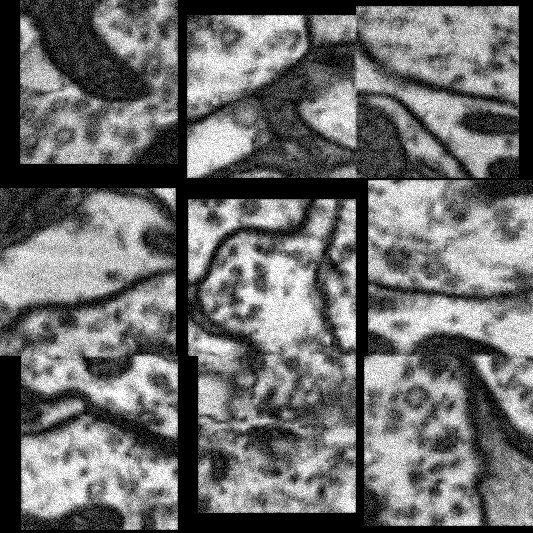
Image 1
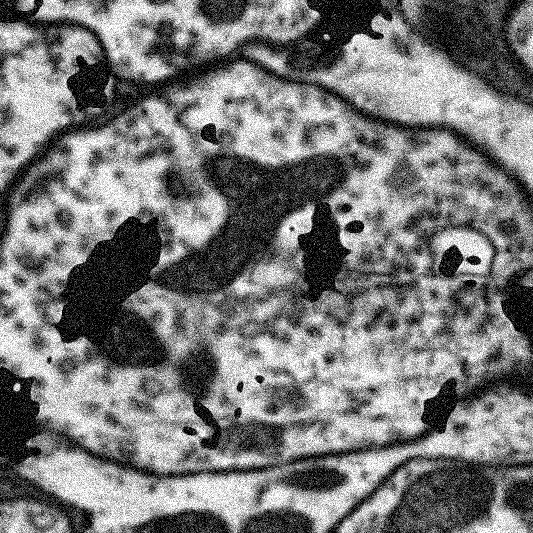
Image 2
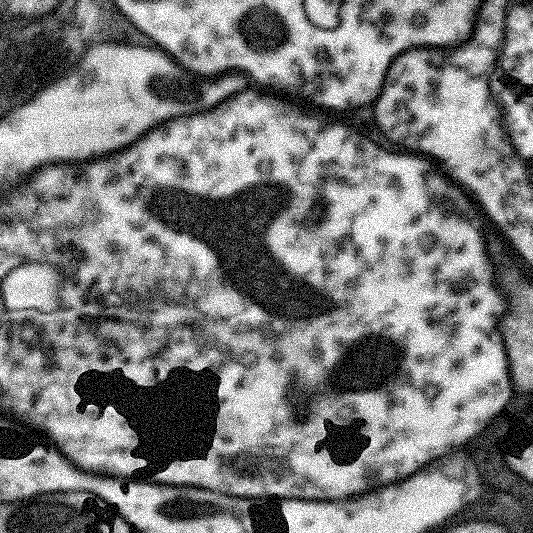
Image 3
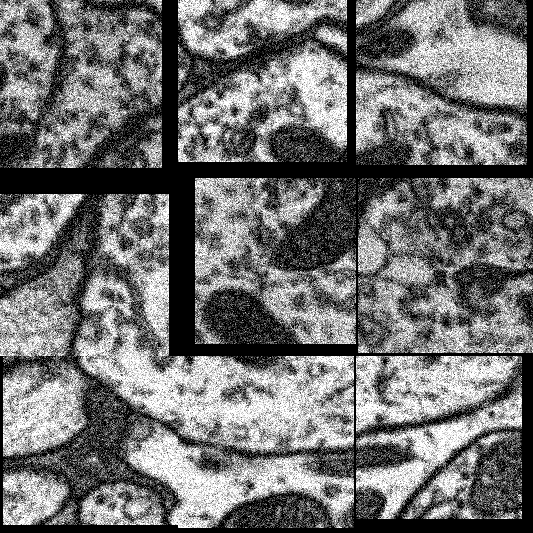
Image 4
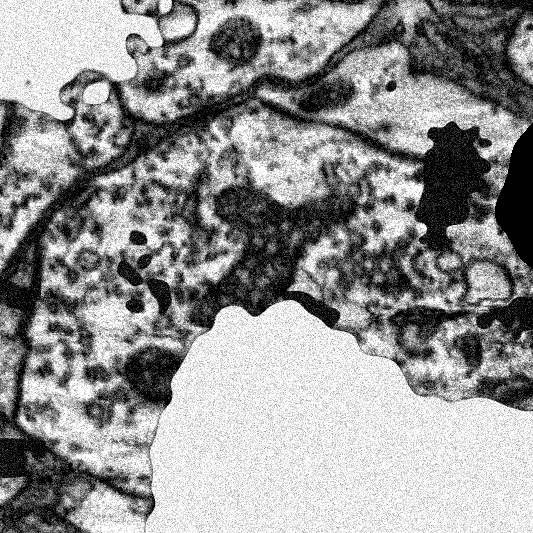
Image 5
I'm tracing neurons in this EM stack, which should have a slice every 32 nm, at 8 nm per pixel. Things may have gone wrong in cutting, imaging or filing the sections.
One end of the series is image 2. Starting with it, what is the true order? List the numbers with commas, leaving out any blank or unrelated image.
2, 3, 1, 5, 4

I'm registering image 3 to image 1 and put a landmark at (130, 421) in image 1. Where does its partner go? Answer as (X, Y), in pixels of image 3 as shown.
(293, 95)

